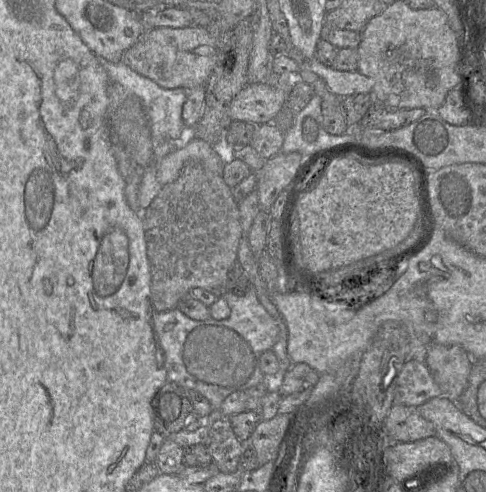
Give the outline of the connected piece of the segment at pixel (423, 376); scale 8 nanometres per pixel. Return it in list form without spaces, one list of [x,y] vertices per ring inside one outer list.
[[[408,359],[397,378],[393,405],[418,407],[442,395],[426,363]]]

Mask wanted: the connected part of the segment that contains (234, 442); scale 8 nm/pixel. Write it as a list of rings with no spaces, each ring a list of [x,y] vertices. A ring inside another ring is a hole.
[[[228,417],[217,419],[210,425],[207,448],[213,465],[223,473],[240,472],[244,446],[235,435]]]

